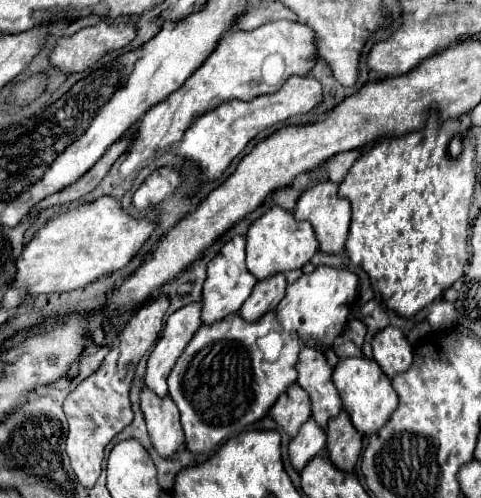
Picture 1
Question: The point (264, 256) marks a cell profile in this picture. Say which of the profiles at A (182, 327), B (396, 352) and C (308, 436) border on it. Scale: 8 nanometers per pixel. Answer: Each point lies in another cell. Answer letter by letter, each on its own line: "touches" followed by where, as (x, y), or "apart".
A: apart
B: apart
C: apart

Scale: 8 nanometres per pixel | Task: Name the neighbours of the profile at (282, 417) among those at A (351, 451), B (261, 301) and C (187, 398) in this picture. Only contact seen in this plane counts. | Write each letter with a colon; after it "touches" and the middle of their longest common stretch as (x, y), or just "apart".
A: apart
B: apart
C: touches (280, 395)

